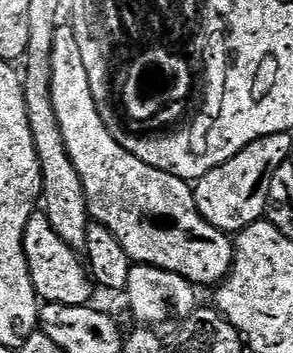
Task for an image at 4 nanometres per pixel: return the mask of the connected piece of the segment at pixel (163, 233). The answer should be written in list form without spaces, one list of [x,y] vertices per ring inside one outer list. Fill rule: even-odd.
[[[75,35],[70,36],[70,53],[68,37],[66,41],[62,41],[62,47],[62,53],[54,53],[52,56],[51,97],[56,109],[56,119],[60,119],[60,131],[64,131],[68,155],[72,155],[72,163],[76,163],[76,171],[80,171],[80,179],[84,183],[84,195],[88,199],[91,218],[108,227],[116,235],[116,239],[120,239],[124,251],[128,251],[131,262],[172,271],[188,279],[195,287],[221,285],[234,265],[233,240],[202,218],[196,207],[191,182],[172,175],[169,169],[157,169],[136,159],[136,155],[120,147],[120,143],[116,143],[116,139],[110,137],[104,119],[100,119],[96,99],[92,99],[90,79]]]

